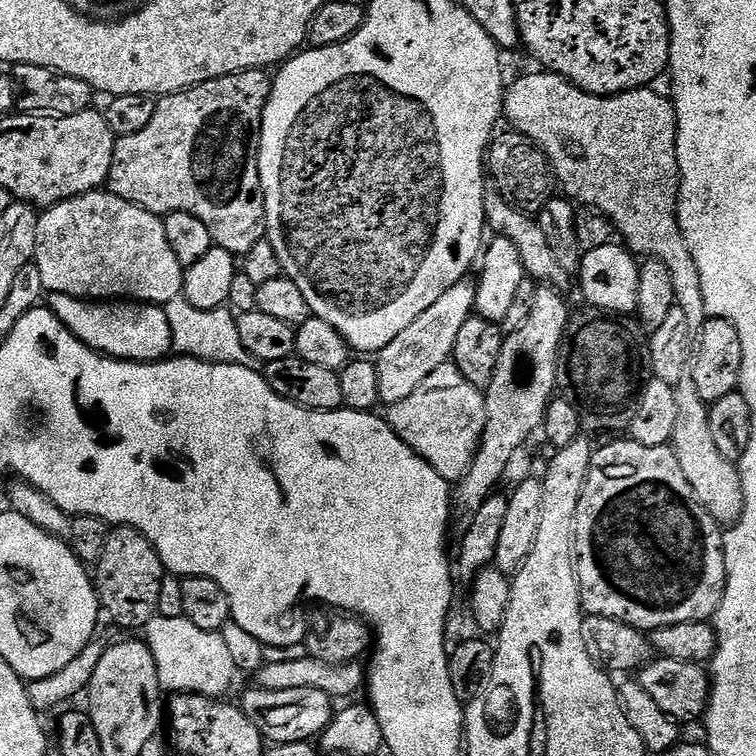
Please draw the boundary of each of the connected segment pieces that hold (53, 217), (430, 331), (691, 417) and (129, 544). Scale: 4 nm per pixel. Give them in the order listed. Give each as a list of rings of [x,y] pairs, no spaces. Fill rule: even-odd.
[[[97,190],[45,208],[39,218],[34,262],[42,270],[45,293],[70,294],[90,300],[123,298],[128,302],[161,306],[182,295],[185,265],[174,258],[170,242],[166,242],[164,221],[157,213],[147,212],[107,190]]]
[[[471,279],[460,280],[426,314],[418,314],[394,342],[390,342],[375,357],[376,369],[378,370],[378,394],[380,404],[391,406],[402,402],[402,398],[410,398],[434,370],[438,370],[442,365],[449,363],[453,359],[455,342],[458,334],[461,333],[462,326],[466,325],[468,319],[474,316],[476,307],[476,286]]]
[[[691,378],[675,384],[676,401],[678,402],[678,418],[674,422],[674,434],[670,447],[676,453],[678,466],[682,466],[682,474],[686,474],[686,482],[694,486],[694,494],[698,494],[698,502],[706,506],[710,515],[721,526],[731,526],[739,520],[744,512],[744,487],[739,467],[733,461],[722,458],[714,438],[710,434],[709,405],[698,398],[698,389]]]
[[[116,526],[109,531],[106,546],[94,565],[96,594],[103,611],[120,624],[144,626],[155,618],[165,575],[166,569],[155,546],[136,528],[127,526]]]

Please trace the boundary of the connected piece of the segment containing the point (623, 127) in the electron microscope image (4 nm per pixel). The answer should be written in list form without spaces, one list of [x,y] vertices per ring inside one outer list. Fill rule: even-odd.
[[[536,70],[529,76],[520,76],[507,85],[504,94],[503,115],[513,129],[529,136],[548,155],[555,179],[565,188],[567,195],[577,205],[596,208],[610,218],[629,252],[640,258],[651,258],[666,262],[670,278],[674,278],[676,307],[690,314],[706,313],[706,302],[702,302],[702,278],[682,238],[676,207],[680,201],[680,171],[676,149],[676,105],[667,95],[655,92],[655,87],[635,88],[620,92],[616,96],[592,96],[575,88],[554,72]]]

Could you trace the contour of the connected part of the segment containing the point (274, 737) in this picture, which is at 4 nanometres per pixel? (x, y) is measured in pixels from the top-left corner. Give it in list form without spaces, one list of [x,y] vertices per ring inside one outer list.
[[[259,686],[252,689],[244,696],[242,707],[250,722],[258,726],[265,741],[273,745],[289,744],[290,742],[315,741],[326,726],[332,721],[334,715],[333,697],[322,690],[303,688],[302,690],[268,690]]]

